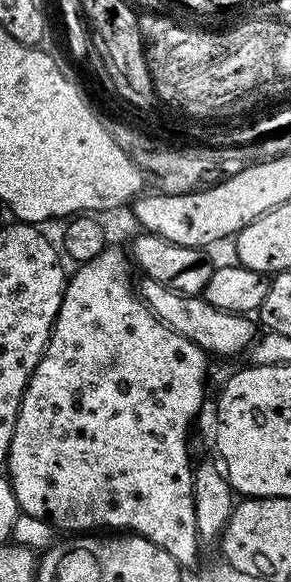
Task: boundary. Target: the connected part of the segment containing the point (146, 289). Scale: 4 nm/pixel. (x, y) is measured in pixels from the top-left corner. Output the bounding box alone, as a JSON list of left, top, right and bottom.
[139,278,255,355]

